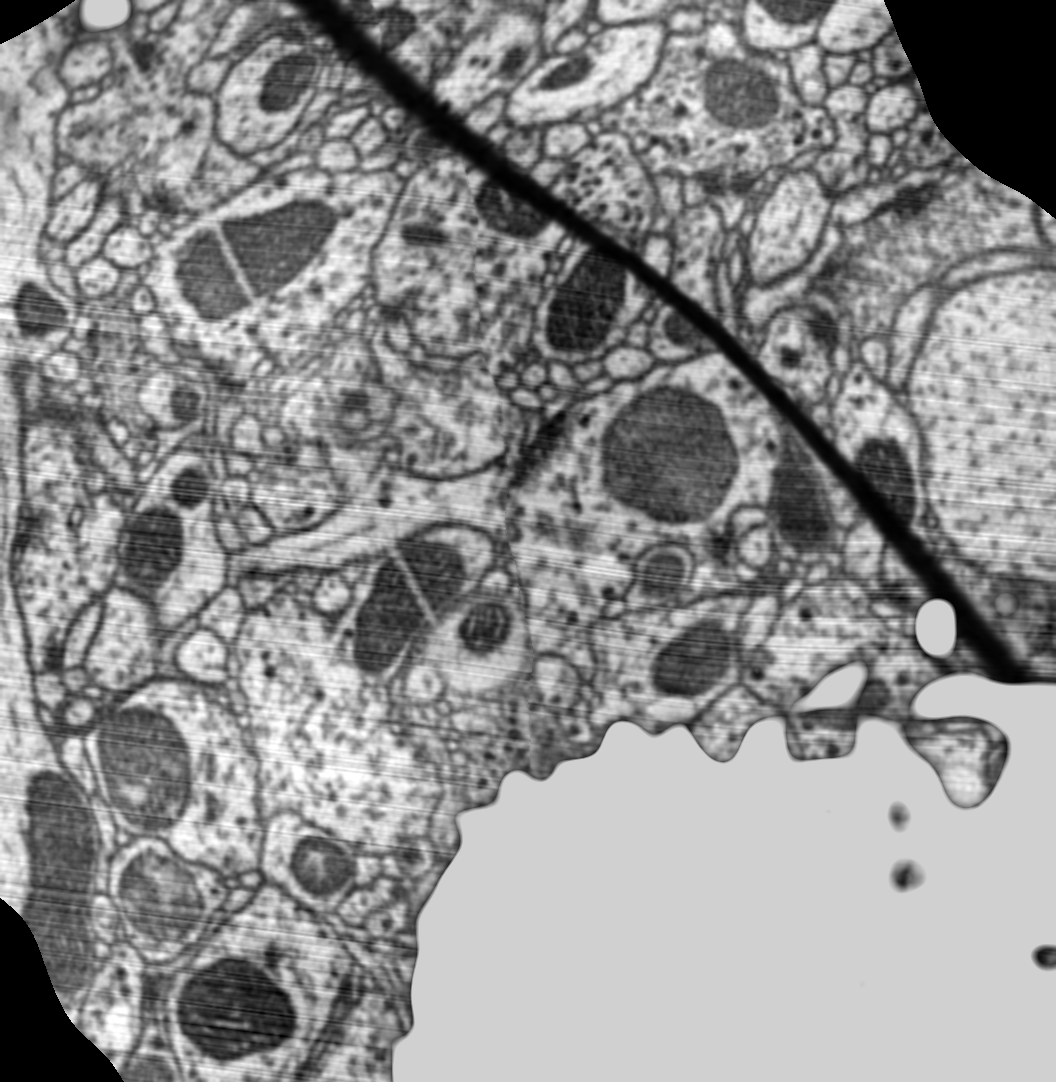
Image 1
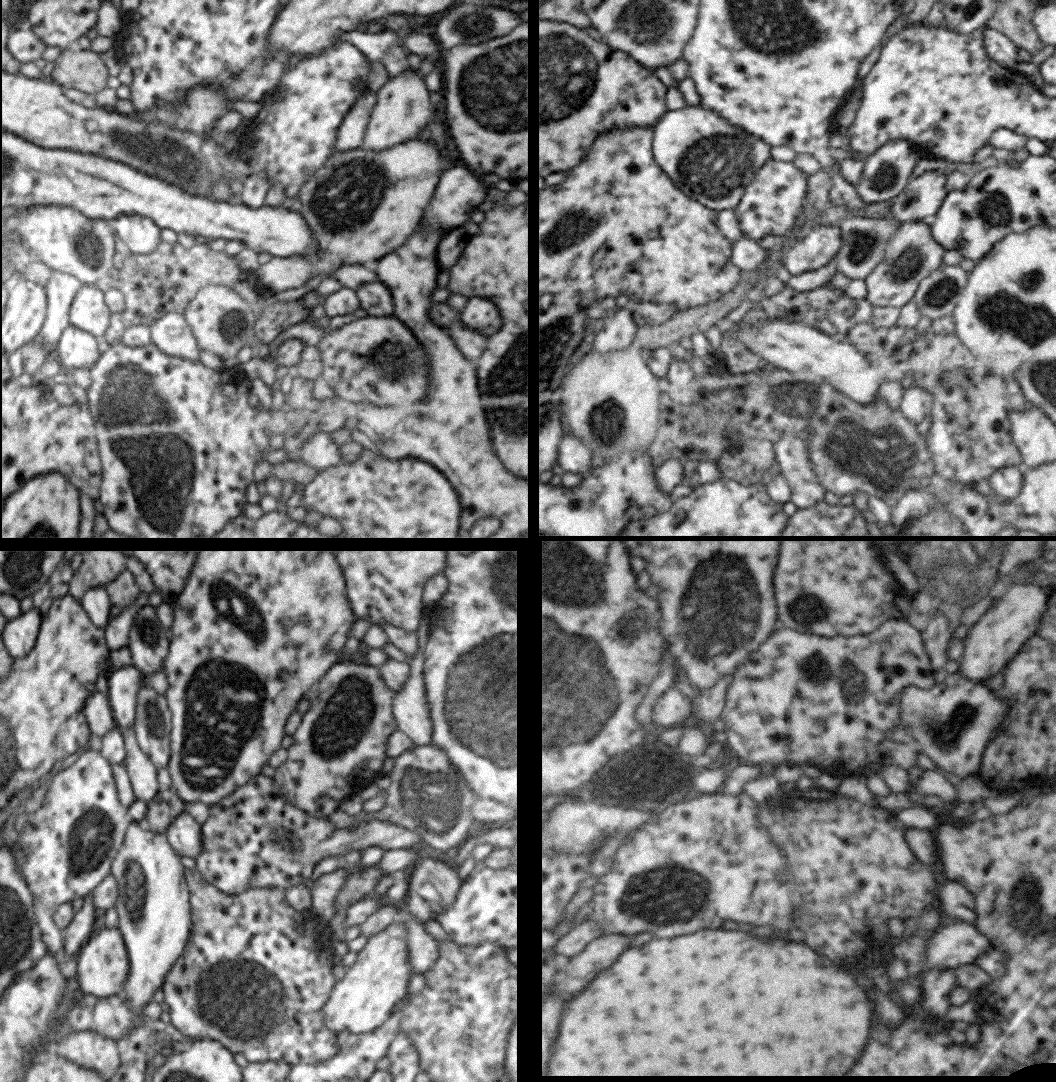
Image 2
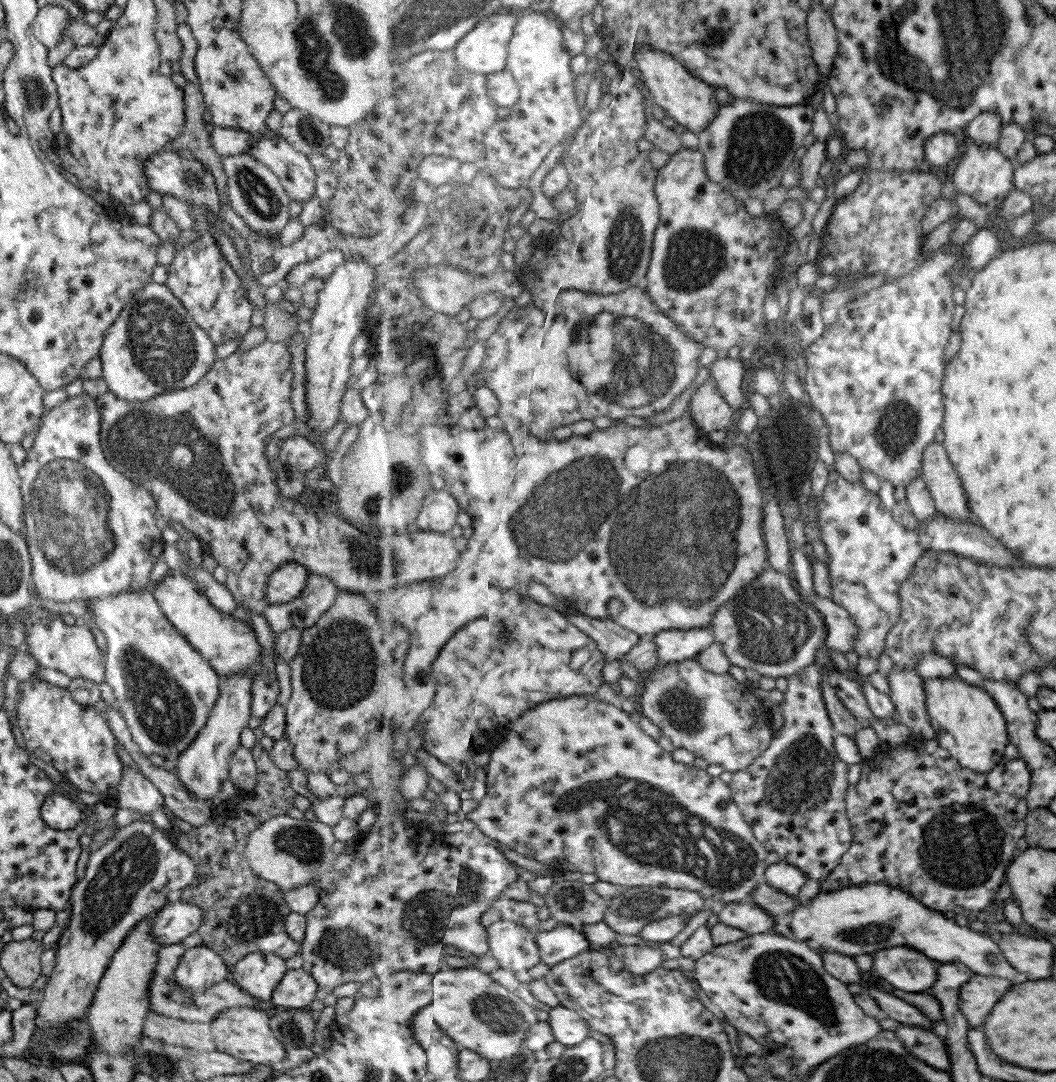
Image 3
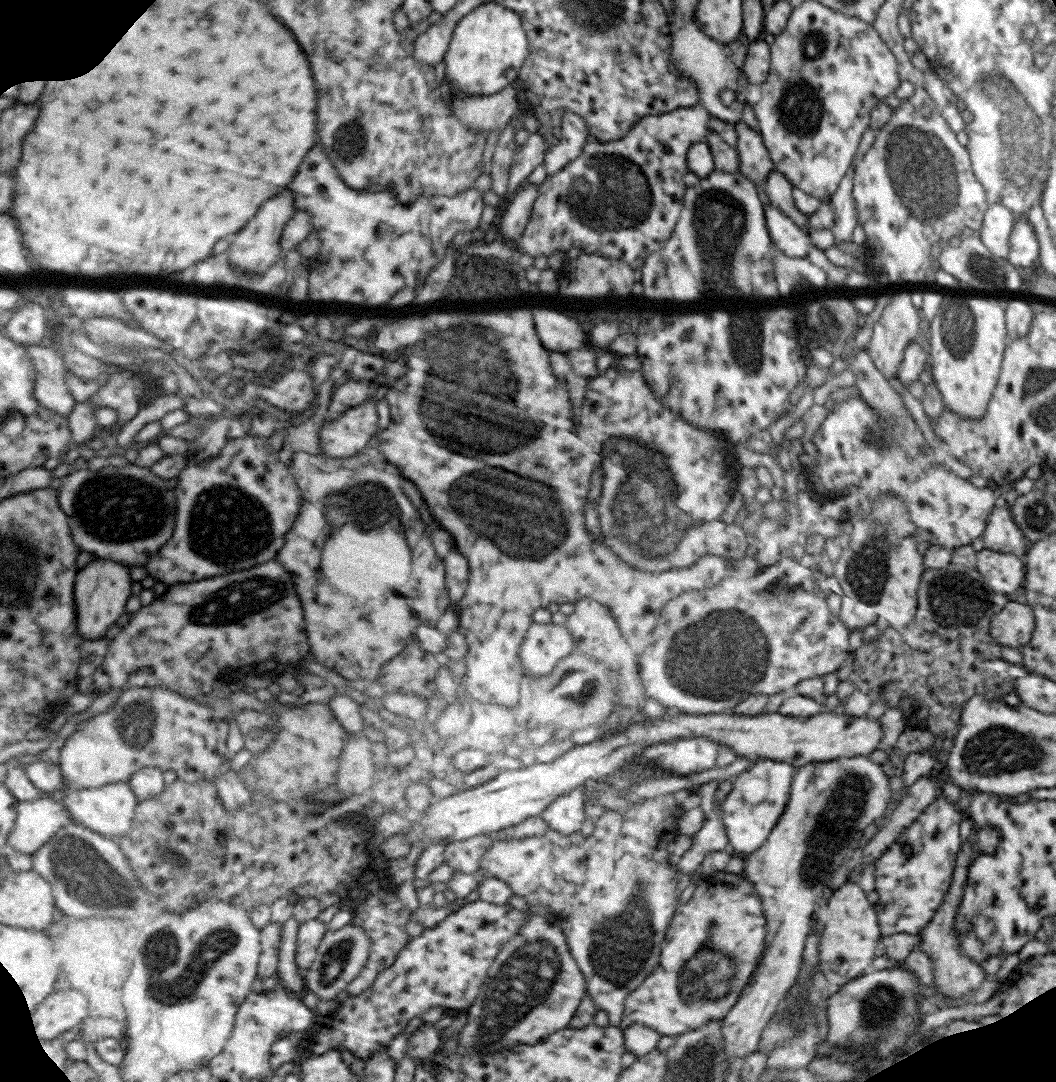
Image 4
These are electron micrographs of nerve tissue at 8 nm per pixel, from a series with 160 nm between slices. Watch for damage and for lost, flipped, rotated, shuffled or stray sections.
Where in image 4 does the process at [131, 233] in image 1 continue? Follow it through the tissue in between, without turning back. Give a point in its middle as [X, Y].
[1003, 533]

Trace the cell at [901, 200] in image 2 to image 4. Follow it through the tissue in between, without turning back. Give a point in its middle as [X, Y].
[288, 974]

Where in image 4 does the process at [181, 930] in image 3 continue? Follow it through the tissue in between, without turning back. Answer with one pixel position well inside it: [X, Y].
[1036, 692]

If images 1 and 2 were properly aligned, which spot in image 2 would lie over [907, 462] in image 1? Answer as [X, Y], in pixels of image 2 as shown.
[672, 926]

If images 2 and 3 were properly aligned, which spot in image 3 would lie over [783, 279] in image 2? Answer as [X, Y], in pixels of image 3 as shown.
[289, 293]

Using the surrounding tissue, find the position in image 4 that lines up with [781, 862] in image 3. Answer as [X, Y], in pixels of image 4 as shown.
[691, 171]

